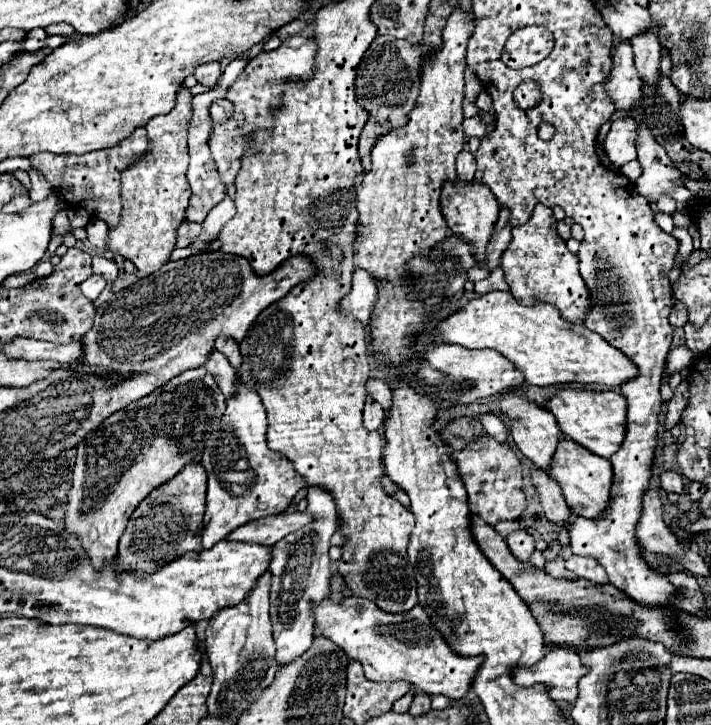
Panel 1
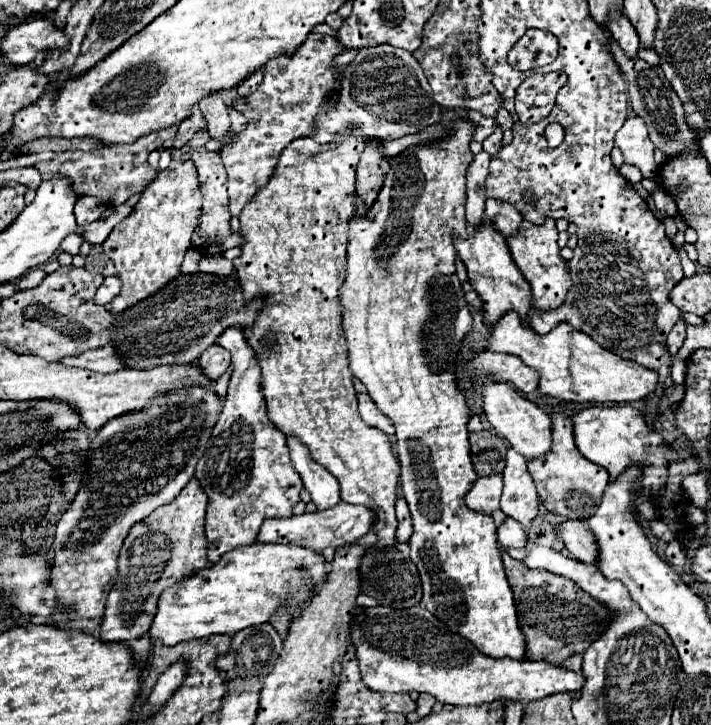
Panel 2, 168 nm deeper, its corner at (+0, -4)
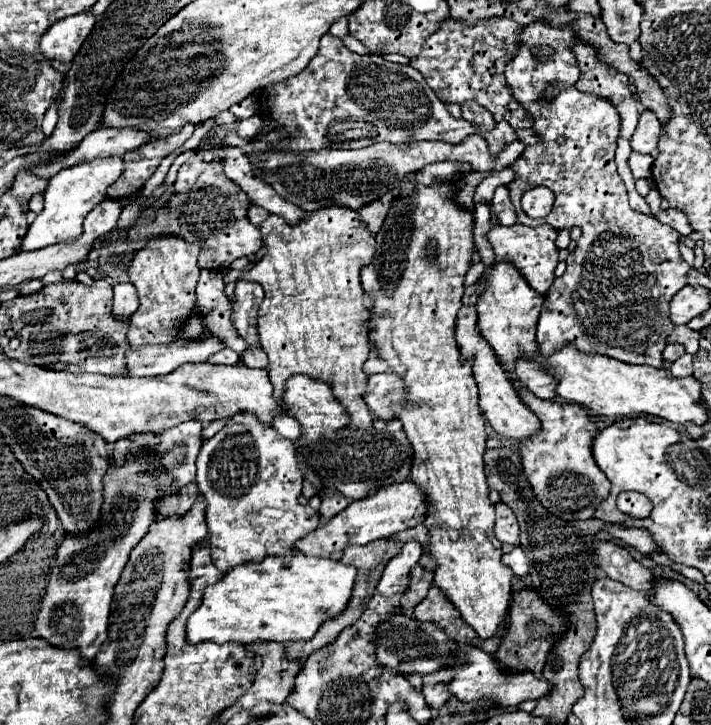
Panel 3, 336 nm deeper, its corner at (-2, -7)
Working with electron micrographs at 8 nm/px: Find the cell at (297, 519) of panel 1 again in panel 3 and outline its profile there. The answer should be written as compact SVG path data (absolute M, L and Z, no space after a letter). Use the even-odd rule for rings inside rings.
M403 481L397 485L389 485L373 497L365 497L361 501L351 501L343 511L339 511L335 517L331 517L325 525L317 527L315 531L307 533L305 537L297 539L295 549L303 555L317 555L327 557L333 551L343 551L347 545L365 545L375 539L389 537L397 531L415 527L425 517L425 497L423 493L413 485L413 481Z

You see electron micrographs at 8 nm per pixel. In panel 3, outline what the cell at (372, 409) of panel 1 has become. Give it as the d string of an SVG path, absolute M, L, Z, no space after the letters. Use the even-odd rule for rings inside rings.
M376 373L367 379L365 403L371 413L383 421L393 421L395 413L391 411L391 403L401 399L405 393L403 381L391 373Z

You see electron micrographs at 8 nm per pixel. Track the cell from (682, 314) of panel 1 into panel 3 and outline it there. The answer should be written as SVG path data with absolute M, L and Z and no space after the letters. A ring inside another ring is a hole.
M669 343L669 345L665 347L665 351L663 351L663 357L665 357L667 363L673 363L673 361L677 361L683 353L685 353L685 347L683 347L681 343Z

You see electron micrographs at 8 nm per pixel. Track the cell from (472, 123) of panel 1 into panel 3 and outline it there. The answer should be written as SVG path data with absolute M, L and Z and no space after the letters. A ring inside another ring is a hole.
M467 101L467 103L461 105L461 111L463 111L463 119L465 121L477 125L479 133L491 133L493 131L495 121L493 121L491 113L487 109L483 109L481 105L477 105L473 101Z

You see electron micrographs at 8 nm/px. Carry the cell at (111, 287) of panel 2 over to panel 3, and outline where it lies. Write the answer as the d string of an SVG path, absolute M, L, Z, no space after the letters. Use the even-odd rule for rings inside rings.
M117 283L113 287L113 315L123 315L123 317L129 317L137 305L139 305L139 299L137 299L137 291L131 283Z

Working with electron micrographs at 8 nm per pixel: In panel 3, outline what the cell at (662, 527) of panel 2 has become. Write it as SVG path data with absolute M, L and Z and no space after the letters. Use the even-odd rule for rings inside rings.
M611 525L611 527L607 527L607 531L609 531L613 537L617 537L617 539L625 541L627 545L635 547L635 549L637 549L639 553L643 553L643 555L653 553L653 551L659 551L659 545L655 543L651 531L647 531L647 529L639 529L639 527L625 527L625 529L621 529L621 527Z

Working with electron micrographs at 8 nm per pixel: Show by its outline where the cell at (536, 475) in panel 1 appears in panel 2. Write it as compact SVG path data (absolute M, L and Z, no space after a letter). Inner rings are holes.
M567 520L559 526L559 536L565 542L573 558L585 564L595 564L599 556L599 546L595 534L589 530L585 520Z

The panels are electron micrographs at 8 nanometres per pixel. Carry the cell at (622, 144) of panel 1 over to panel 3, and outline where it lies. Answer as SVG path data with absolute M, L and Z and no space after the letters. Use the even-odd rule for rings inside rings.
M643 111L639 115L639 125L631 137L631 149L635 153L651 153L657 149L657 141L661 135L661 125L651 111Z

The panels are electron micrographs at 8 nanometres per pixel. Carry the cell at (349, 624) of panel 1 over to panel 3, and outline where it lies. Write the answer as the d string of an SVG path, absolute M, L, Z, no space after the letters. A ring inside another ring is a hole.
M405 613L391 615L387 621L377 625L377 653L375 661L385 671L395 671L403 677L425 677L439 673L441 669L455 671L455 677L447 683L447 689L461 703L487 701L497 709L515 709L523 701L537 701L545 697L553 685L545 679L537 679L533 673L501 673L497 659L475 645L457 645L443 629L437 629L431 621L417 621Z

